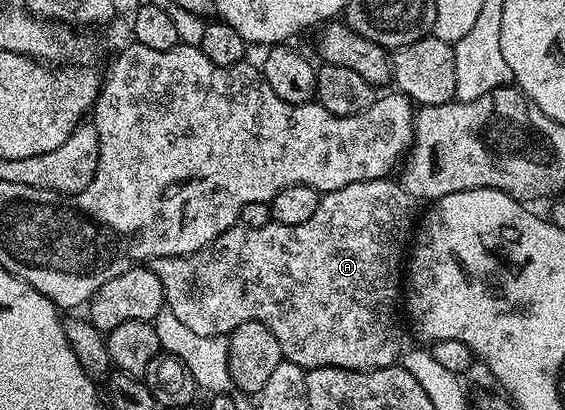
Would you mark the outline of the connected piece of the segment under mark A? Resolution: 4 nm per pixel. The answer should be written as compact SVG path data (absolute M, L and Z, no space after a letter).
M387 177L385 179L369 179L363 183L353 183L352 185L344 185L344 189L336 189L335 191L325 192L319 198L318 208L316 213L312 213L312 217L308 221L304 221L304 225L280 225L273 221L268 222L262 228L248 228L241 225L229 227L224 233L220 233L220 237L216 237L216 241L209 243L204 249L200 249L194 256L187 257L184 255L177 255L176 257L164 257L163 259L155 259L152 263L152 269L156 273L156 277L160 277L160 285L164 285L164 295L166 297L166 307L172 312L176 313L176 317L180 317L180 321L184 321L184 325L188 325L188 329L192 329L192 333L200 333L204 337L212 337L213 335L219 337L229 336L231 331L235 331L241 323L248 321L260 321L264 325L268 325L268 329L272 329L272 333L276 333L276 341L280 341L280 349L282 350L282 358L285 362L295 363L304 368L311 367L339 367L340 369L348 369L349 371L375 371L376 369L384 369L385 367L393 367L399 362L400 356L404 350L402 344L402 323L404 327L404 319L400 314L400 304L404 299L404 260L408 255L408 244L412 239L412 232L416 227L416 215L414 219L414 207L416 207L415 200L410 198L407 191L402 188L401 182L395 181L393 178Z

